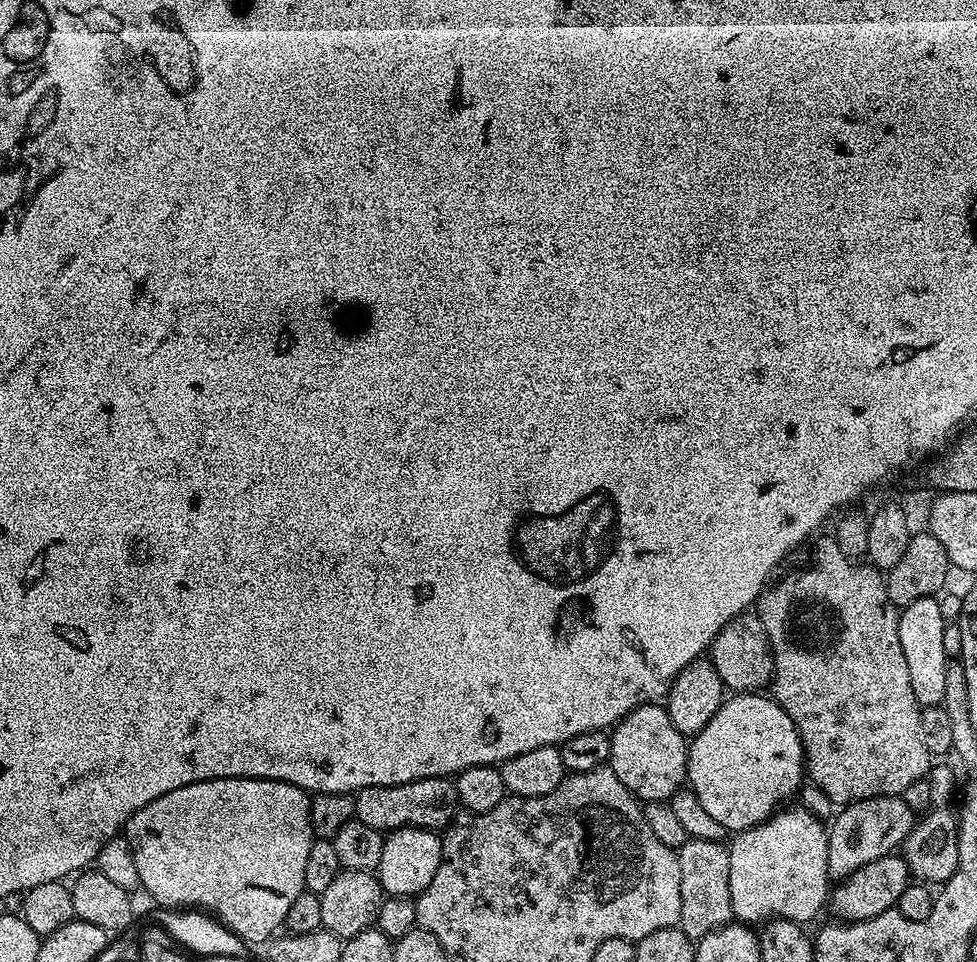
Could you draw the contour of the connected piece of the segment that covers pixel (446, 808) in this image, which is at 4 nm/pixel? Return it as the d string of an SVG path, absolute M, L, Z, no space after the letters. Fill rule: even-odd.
M435 776L398 786L366 786L362 791L355 793L354 810L354 818L358 822L366 822L366 826L374 826L374 830L385 834L393 832L395 828L443 830L458 815L456 785L451 779Z

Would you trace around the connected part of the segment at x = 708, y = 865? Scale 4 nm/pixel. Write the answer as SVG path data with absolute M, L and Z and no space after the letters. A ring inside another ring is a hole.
M690 838L676 853L682 901L678 926L693 940L699 940L713 930L723 928L733 919L728 850L721 841Z

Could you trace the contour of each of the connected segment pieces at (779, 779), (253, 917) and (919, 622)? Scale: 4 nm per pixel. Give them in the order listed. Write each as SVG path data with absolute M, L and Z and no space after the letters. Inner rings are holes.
M746 692L732 694L702 726L702 730L691 737L688 744L687 787L702 802L706 814L714 818L729 833L744 832L748 828L757 828L764 820L769 820L796 791L800 783L806 780L806 753L800 740L800 731L794 726L790 714L782 710L768 694Z
M249 776L203 780L194 782L190 786L182 786L178 790L170 790L170 794L162 794L162 798L154 798L154 802L142 806L142 810L138 810L132 815L126 825L126 839L134 854L134 862L138 865L140 888L148 891L161 904L159 905L161 909L203 910L223 921L249 945L254 946L254 944L260 943L263 945L277 935L278 929L286 918L286 910L290 910L294 898L298 898L298 894L305 891L306 858L310 854L310 846L314 839L310 822L311 805L309 793L298 786L287 784L281 780L252 780Z
M936 596L918 598L900 612L898 634L902 642L902 654L906 654L906 667L910 669L910 686L914 686L914 698L928 708L943 705L946 689L946 672L950 663L944 649L944 612Z

